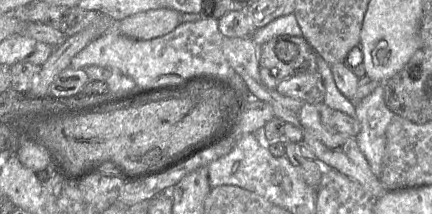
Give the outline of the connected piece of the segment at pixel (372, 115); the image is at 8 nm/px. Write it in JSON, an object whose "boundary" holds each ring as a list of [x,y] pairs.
{"boundary":[[[379,85],[371,94],[356,102],[356,119],[360,123],[360,131],[355,139],[372,172],[378,177],[382,172],[386,129],[395,115],[388,108],[384,93],[384,86]]]}

